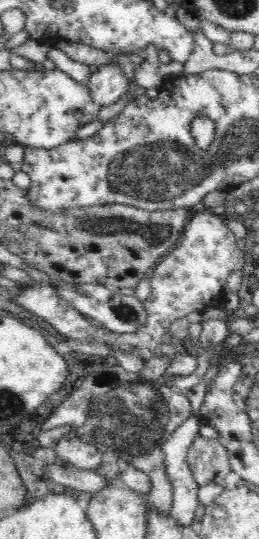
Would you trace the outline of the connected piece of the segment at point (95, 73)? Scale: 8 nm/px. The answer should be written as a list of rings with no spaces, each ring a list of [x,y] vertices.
[[[108,64],[92,69],[88,87],[93,101],[102,107],[114,104],[126,93],[130,81],[120,67]]]

